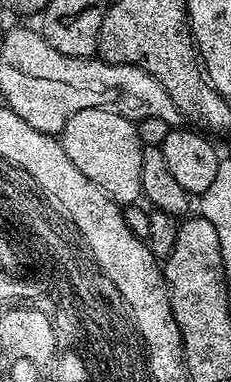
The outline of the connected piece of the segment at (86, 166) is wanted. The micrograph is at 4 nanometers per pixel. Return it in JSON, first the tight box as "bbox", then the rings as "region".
{"bbox":[60,108,143,208],"region":[[[84,108],[84,112],[76,112],[76,116],[64,124],[60,141],[68,160],[72,160],[92,184],[100,184],[113,202],[125,208],[142,198],[140,160],[143,145],[137,125],[129,118],[120,116],[115,110]]]}

